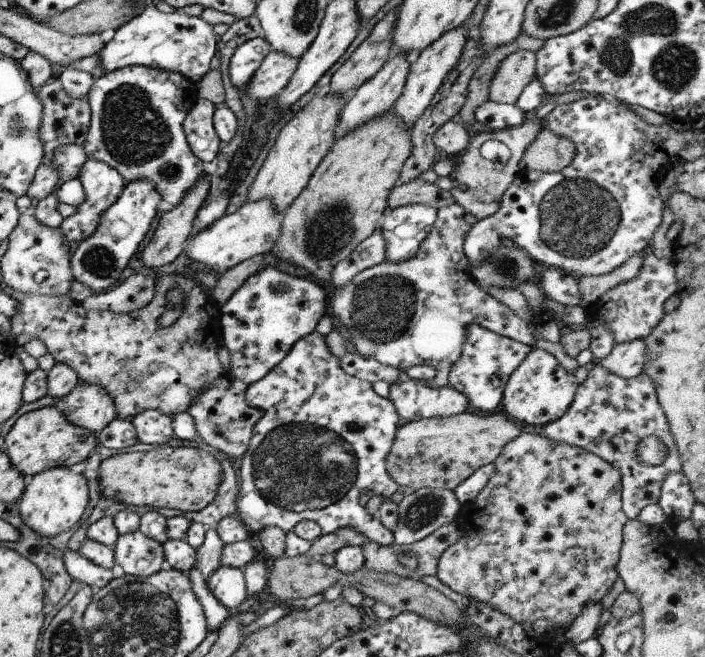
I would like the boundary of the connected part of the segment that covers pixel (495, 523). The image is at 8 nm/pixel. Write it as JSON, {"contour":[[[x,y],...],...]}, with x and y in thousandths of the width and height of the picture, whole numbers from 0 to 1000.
{"contour":[[[765,656],[736,659],[733,667],[728,667],[713,679],[713,685],[708,688],[708,694],[698,705],[701,706],[699,721],[691,731],[691,737],[685,740],[685,746],[668,763],[652,767],[643,793],[657,813],[652,813],[651,822],[626,842],[620,851],[616,877],[645,904],[662,907],[677,916],[688,916],[696,925],[708,928],[711,935],[725,938],[730,947],[756,947],[762,941],[773,941],[782,947],[783,954],[793,953],[793,956],[804,957],[833,916],[851,916],[877,877],[874,858],[882,828],[882,804],[889,795],[881,773],[878,717],[845,691],[824,685],[818,679],[807,679],[801,673],[779,670],[779,667],[767,664]]]}

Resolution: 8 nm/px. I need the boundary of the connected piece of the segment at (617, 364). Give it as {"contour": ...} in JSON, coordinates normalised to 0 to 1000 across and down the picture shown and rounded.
{"contour":[[[912,516],[898,518],[898,521],[871,525],[858,545],[843,553],[852,560],[858,560],[861,566],[867,566],[870,572],[892,575],[909,568],[912,539],[915,539]]]}

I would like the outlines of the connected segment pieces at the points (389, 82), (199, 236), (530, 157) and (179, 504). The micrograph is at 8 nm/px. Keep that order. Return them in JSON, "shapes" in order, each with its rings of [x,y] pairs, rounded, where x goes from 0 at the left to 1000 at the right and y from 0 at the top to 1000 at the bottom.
{"shapes":[[[[557,78],[555,85],[546,91],[543,100],[492,148],[484,170],[481,170],[481,186],[475,192],[474,215],[484,210],[487,204],[504,198],[504,192],[512,192],[515,186],[521,186],[521,183],[526,183],[526,180],[532,180],[532,177],[538,177],[538,174],[543,174],[543,170],[549,170],[556,164],[557,157],[566,149],[572,137],[584,90],[586,87],[580,87],[577,82]]],[[[382,301],[348,306],[333,323],[313,329],[299,344],[278,353],[268,368],[264,388],[271,399],[285,402],[294,411],[313,414],[326,409],[362,387],[382,385],[396,359],[399,333],[399,326],[390,323],[390,314],[382,307]]],[[[769,192],[762,210],[742,231],[739,254],[745,259],[783,263],[799,259],[816,234],[816,222],[799,207],[787,207]]],[[[224,679],[211,686],[163,691],[143,702],[139,718],[143,755],[211,773],[248,773],[257,779],[285,776],[305,758],[313,734],[311,703],[279,679]]]]}

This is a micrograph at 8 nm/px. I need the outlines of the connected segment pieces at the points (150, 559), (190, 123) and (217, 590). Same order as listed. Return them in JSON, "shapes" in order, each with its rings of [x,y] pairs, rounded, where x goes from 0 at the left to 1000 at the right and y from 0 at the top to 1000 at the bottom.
{"shapes":[[[[196,807],[167,814],[159,839],[162,858],[186,878],[206,880],[220,874],[233,852],[230,830]]],[[[281,149],[258,186],[260,204],[271,231],[291,248],[305,240],[312,215],[301,192],[302,169],[306,163],[296,152]]],[[[312,860],[292,887],[299,904],[326,933],[332,933],[350,915],[343,866]]]]}

